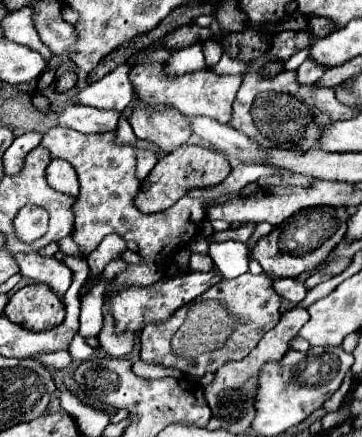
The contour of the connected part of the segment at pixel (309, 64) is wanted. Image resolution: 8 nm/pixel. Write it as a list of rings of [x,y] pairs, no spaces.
[[[307,58],[307,60],[297,68],[299,82],[303,82],[303,84],[307,84],[307,82],[317,82],[325,72],[327,72],[327,68],[325,68],[325,66],[319,66],[313,58]]]

